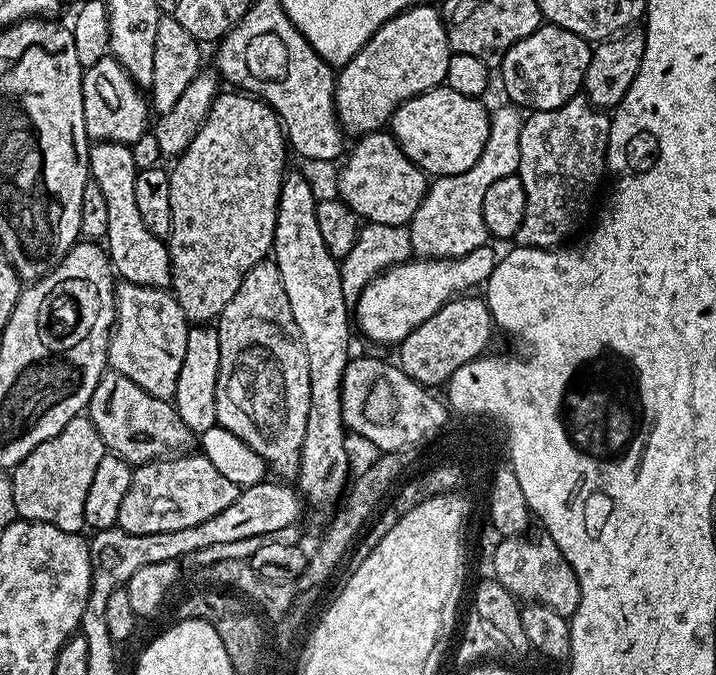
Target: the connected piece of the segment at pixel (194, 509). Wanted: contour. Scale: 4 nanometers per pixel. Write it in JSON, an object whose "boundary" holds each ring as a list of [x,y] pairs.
{"boundary":[[[169,454],[159,460],[151,460],[148,464],[133,467],[130,490],[126,490],[126,498],[122,501],[122,510],[118,510],[118,526],[130,534],[162,534],[174,530],[186,530],[186,526],[198,526],[198,522],[206,522],[206,518],[214,518],[214,514],[222,514],[240,493],[240,488],[225,478],[221,472],[202,454]]]}

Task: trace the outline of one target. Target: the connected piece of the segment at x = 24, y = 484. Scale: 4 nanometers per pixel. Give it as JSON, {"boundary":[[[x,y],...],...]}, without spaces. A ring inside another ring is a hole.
{"boundary":[[[87,414],[70,418],[54,438],[46,438],[22,462],[11,469],[12,493],[16,515],[22,520],[37,520],[58,526],[58,530],[85,531],[86,494],[98,462],[106,455],[106,449],[94,422]]]}

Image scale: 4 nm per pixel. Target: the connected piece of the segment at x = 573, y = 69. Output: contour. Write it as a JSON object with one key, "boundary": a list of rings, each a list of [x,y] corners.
{"boundary":[[[541,23],[534,34],[514,42],[498,65],[504,92],[521,110],[545,112],[577,99],[584,86],[584,75],[590,66],[592,48],[589,41],[557,24]]]}

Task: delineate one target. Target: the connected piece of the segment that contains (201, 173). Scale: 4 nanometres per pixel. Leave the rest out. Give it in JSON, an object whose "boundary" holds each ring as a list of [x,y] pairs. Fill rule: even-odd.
{"boundary":[[[240,90],[227,91],[221,91],[217,95],[202,130],[198,130],[198,134],[194,134],[194,142],[190,142],[190,146],[186,146],[184,153],[173,163],[176,165],[171,165],[170,168],[172,233],[166,237],[168,253],[172,256],[170,291],[176,297],[178,306],[184,312],[184,315],[192,322],[212,322],[222,315],[225,306],[230,302],[230,298],[234,298],[234,294],[238,294],[238,286],[242,286],[242,278],[257,262],[265,259],[271,253],[272,243],[274,242],[274,226],[278,218],[278,198],[282,190],[286,169],[289,167],[287,164],[288,156],[290,157],[290,145],[286,139],[283,123],[280,117],[276,115],[275,110],[264,103],[263,100],[251,94],[245,94]]]}

